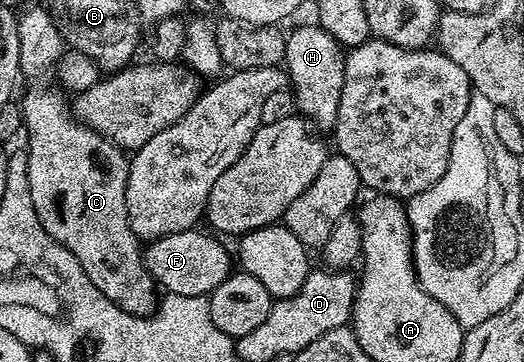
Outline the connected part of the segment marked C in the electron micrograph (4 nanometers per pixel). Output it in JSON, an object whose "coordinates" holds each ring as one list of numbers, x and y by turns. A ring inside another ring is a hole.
{"coordinates":[[34,88,20,100,24,132,30,135,30,148,27,147,25,153,28,158,28,190,32,194,32,206,46,233,70,251,80,266,84,266,84,274,88,274,92,286,96,286,104,298,128,314,149,316,158,307,160,292,145,266,143,245,128,222,126,186,130,162,127,153,96,130,79,124,74,119,68,100,61,96,61,91,58,92]]}

